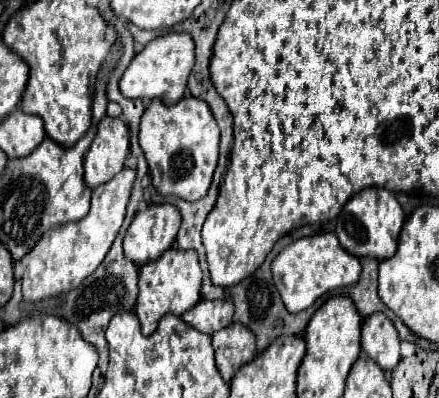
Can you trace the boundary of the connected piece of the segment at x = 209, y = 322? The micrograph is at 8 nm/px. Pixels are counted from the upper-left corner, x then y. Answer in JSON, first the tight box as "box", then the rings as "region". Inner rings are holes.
{"box":[182,299,234,335],"region":[[[202,299],[194,309],[186,311],[182,315],[182,319],[190,327],[194,327],[206,335],[212,335],[212,333],[228,327],[232,323],[232,315],[234,315],[234,305],[230,301]]]}

